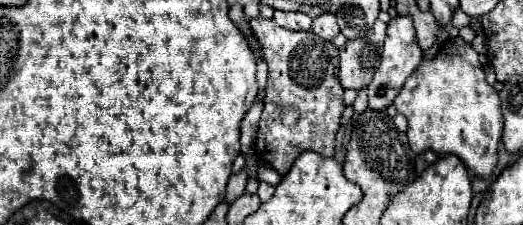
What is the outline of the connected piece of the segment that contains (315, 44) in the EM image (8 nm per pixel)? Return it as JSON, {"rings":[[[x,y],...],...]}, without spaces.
{"rings":[[[264,16],[252,18],[250,28],[268,62],[268,86],[264,96],[264,110],[254,140],[256,158],[284,176],[290,170],[292,160],[296,160],[296,156],[304,150],[312,150],[322,156],[332,156],[334,136],[338,132],[342,110],[344,110],[344,100],[342,100],[344,88],[338,82],[338,48],[324,38],[316,38],[316,34],[312,32],[294,32],[278,26],[274,20],[268,20]]]}

